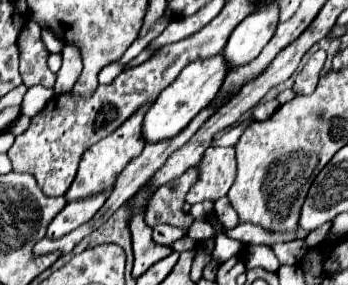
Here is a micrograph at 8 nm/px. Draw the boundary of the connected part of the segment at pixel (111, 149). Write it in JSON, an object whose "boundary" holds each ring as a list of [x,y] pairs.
{"boundary":[[[147,107],[139,109],[133,117],[129,117],[117,131],[113,131],[109,137],[101,139],[97,145],[89,147],[83,153],[83,159],[79,163],[79,171],[77,177],[73,181],[73,185],[69,187],[69,191],[65,193],[67,201],[75,201],[75,199],[83,199],[83,197],[93,197],[95,193],[101,191],[109,191],[113,189],[119,173],[129,165],[129,161],[133,161],[145,147],[145,141],[141,137],[141,123],[143,123],[143,115],[145,115]]]}

